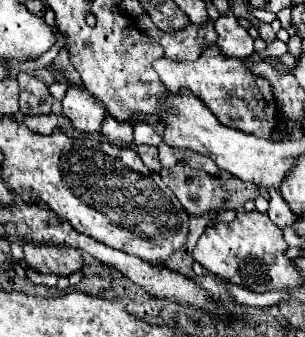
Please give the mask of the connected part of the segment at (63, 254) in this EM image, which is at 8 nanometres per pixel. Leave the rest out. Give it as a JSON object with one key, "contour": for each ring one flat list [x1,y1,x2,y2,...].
{"contour":[[23,244,25,262,41,272,55,276,71,276,83,268,83,256,77,250,69,248,51,248,51,246,35,246]]}

